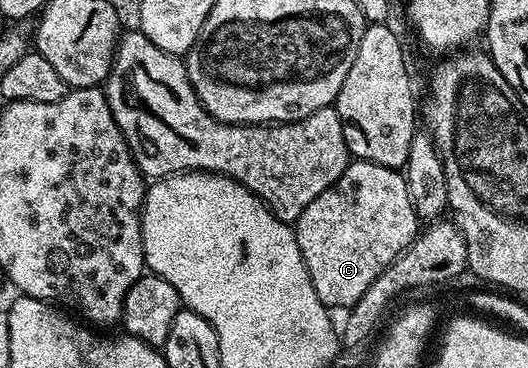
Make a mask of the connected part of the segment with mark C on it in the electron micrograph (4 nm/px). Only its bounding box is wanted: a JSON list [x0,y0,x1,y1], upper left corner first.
[293,161,420,309]

